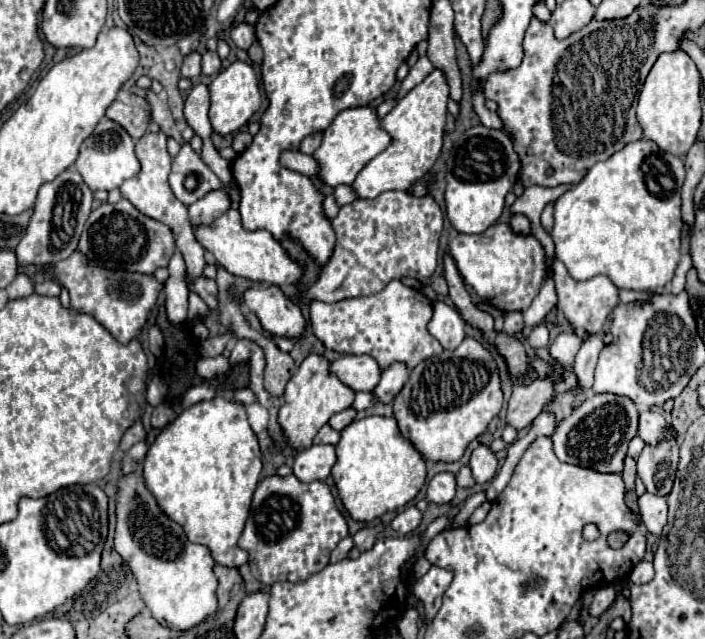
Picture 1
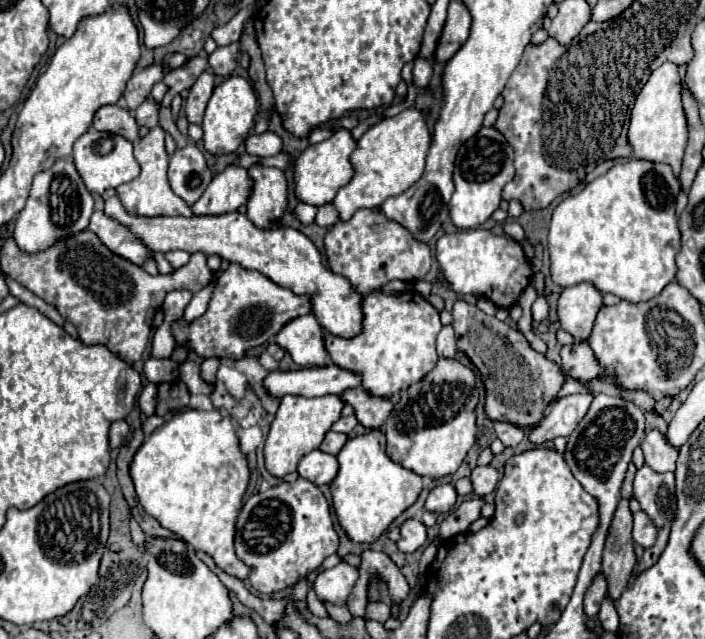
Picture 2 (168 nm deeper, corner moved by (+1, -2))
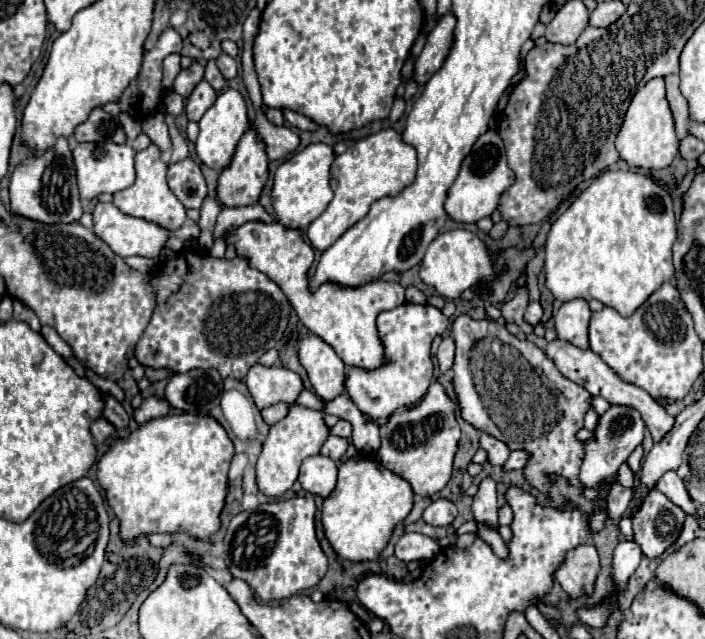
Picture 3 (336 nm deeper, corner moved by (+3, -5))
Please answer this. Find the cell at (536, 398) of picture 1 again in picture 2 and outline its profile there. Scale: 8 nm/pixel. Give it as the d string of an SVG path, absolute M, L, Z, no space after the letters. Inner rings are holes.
M496 421L494 423L494 431L496 431L498 439L506 447L516 447L524 439L524 435L526 435L526 429L524 427L514 425L514 423L508 423L508 421Z

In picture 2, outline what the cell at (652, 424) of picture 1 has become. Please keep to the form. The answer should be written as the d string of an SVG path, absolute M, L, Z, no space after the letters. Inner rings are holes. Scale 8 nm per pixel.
M650 429L640 447L644 451L646 465L650 465L654 471L674 471L676 469L678 447L674 447L666 439L666 433L658 429Z

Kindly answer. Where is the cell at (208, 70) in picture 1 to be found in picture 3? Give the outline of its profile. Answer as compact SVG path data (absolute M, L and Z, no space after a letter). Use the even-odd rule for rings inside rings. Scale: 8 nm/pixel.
M222 52L222 54L218 56L216 64L218 64L218 68L220 68L220 72L222 72L222 76L224 76L226 80L232 80L232 78L236 78L238 64L236 64L236 60L234 60L234 58L230 58L228 54L224 54L224 52Z

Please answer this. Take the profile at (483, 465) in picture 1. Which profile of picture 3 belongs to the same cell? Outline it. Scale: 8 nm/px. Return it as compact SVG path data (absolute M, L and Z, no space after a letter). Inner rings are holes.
M492 478L482 480L478 494L474 496L474 504L472 504L472 514L474 514L474 522L476 524L486 524L488 528L496 530L500 528L498 524L498 502L496 502L496 484Z

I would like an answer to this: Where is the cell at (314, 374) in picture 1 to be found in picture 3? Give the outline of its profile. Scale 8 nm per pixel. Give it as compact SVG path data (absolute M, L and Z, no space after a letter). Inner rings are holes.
M292 404L290 412L286 418L282 418L278 424L270 426L270 434L262 446L262 452L256 462L256 484L258 490L270 498L280 498L284 496L296 482L298 478L298 468L304 458L316 456L328 438L330 430L326 428L322 420L320 410L310 410L298 404Z

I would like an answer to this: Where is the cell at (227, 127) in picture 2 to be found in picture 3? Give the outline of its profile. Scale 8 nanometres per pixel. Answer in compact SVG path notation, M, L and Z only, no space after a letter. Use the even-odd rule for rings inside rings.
M232 88L224 90L218 96L218 100L214 102L214 106L202 116L202 120L198 124L200 124L200 134L198 134L198 140L196 140L196 154L198 154L200 162L204 166L212 168L212 170L228 168L238 140L242 138L242 134L250 126L248 112L246 112L246 102L244 102L242 94L238 90L232 90Z

